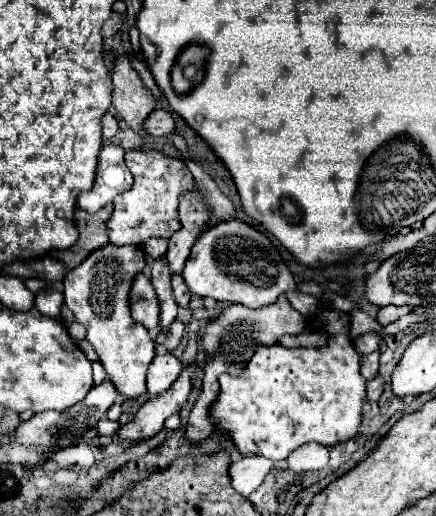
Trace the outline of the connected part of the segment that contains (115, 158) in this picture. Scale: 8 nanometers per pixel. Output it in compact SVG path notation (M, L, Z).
M105 144L99 152L97 178L91 190L81 192L77 198L77 208L95 214L103 206L111 204L115 196L127 192L133 186L133 174L123 160L125 150L115 144Z

